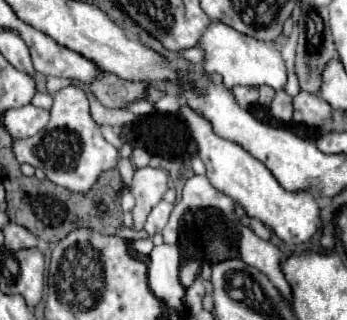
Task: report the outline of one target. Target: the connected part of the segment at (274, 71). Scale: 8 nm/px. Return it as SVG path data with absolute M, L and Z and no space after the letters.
M212 23L208 31L202 35L200 47L206 51L206 61L202 69L206 73L218 73L224 79L226 87L230 89L236 85L248 85L248 87L268 85L274 91L280 91L286 87L286 81L288 81L286 65L280 55L280 49L272 43L250 39L248 35L242 35L240 31L234 31L224 23Z

